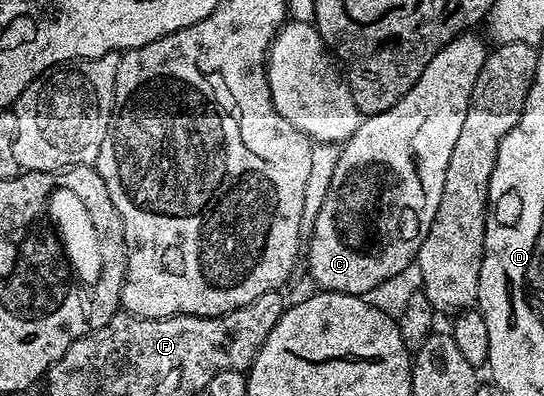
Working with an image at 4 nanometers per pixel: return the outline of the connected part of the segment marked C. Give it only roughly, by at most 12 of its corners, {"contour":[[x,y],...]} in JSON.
{"contour":[[458,35],[342,144],[305,243],[365,297],[418,260],[489,47]]}

